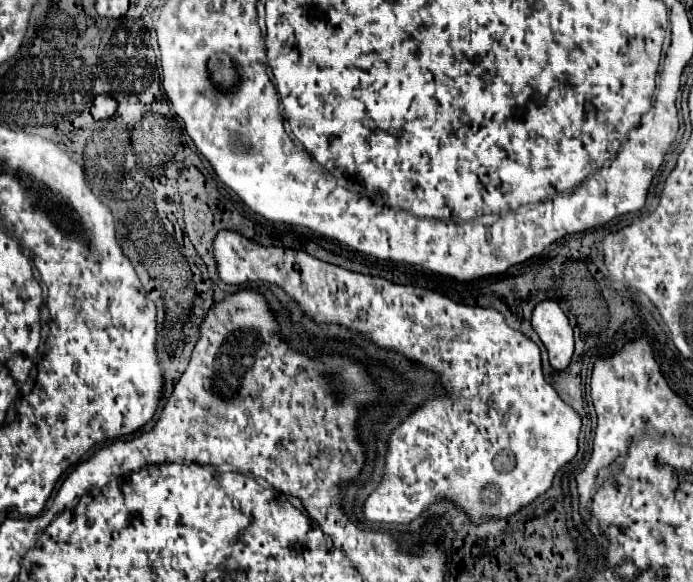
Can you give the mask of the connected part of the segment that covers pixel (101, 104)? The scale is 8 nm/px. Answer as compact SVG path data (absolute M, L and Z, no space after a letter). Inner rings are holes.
M98 95L92 105L92 117L94 119L108 119L114 115L118 103L112 95Z

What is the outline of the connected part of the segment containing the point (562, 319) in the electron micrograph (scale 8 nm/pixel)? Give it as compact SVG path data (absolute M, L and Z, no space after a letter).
M542 301L532 311L532 329L538 333L540 341L548 349L550 365L558 371L570 365L574 353L574 331L568 317L554 301Z

